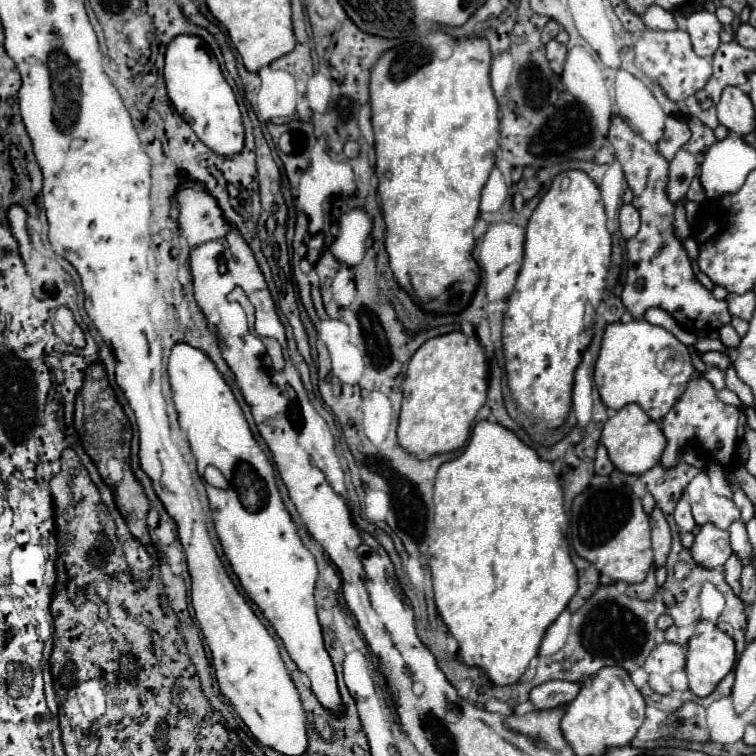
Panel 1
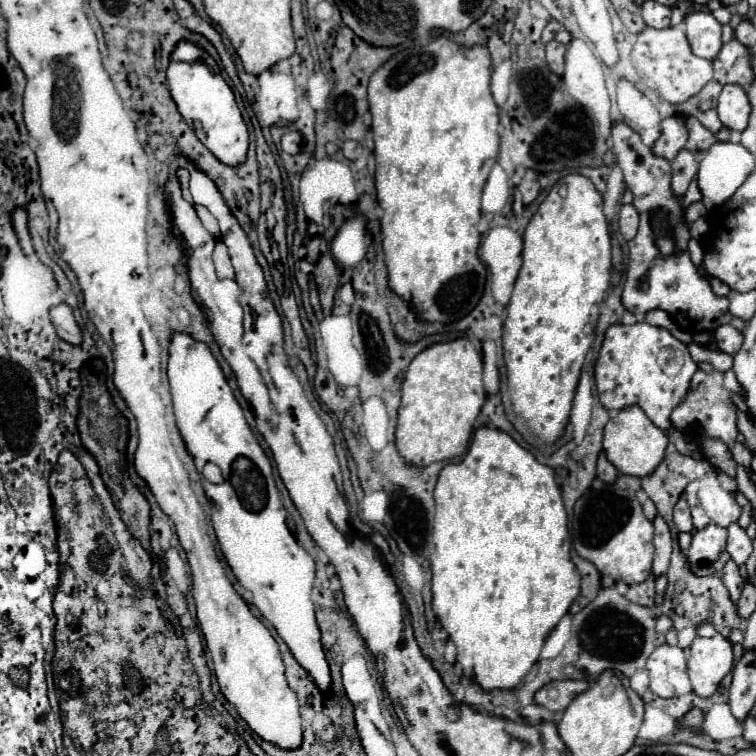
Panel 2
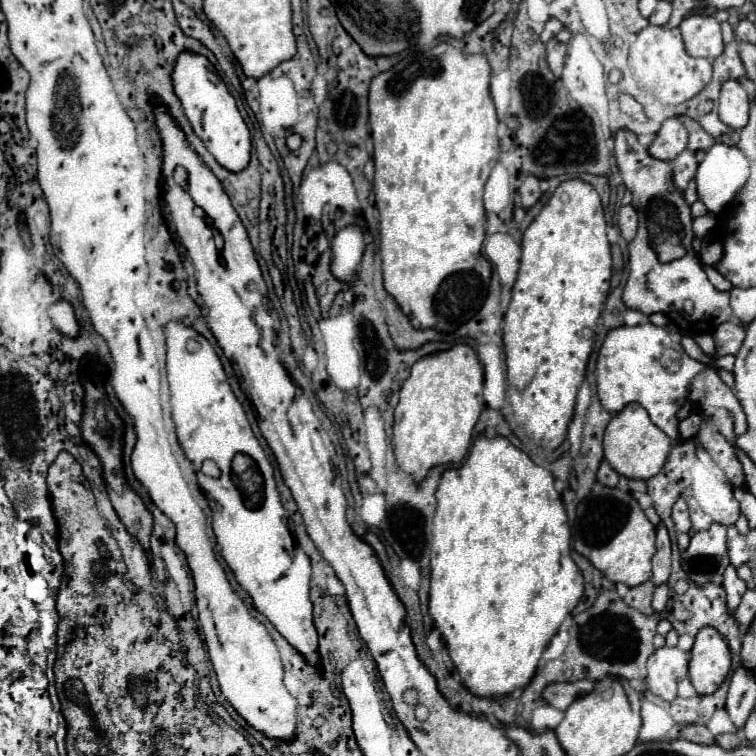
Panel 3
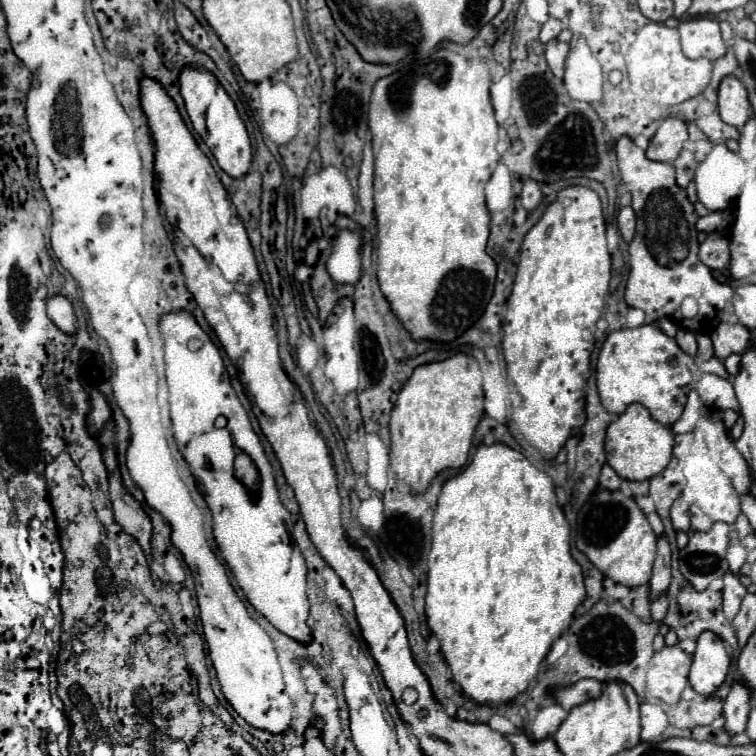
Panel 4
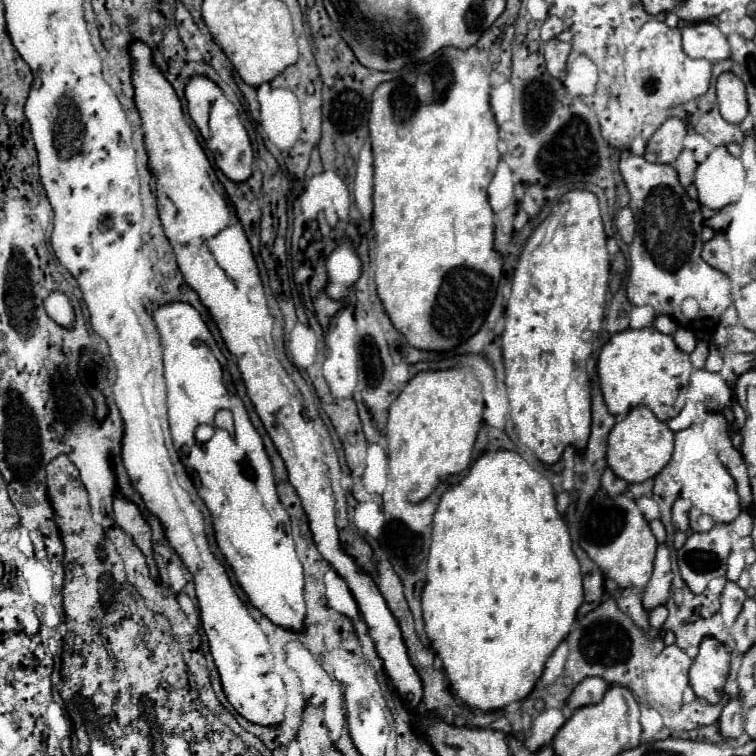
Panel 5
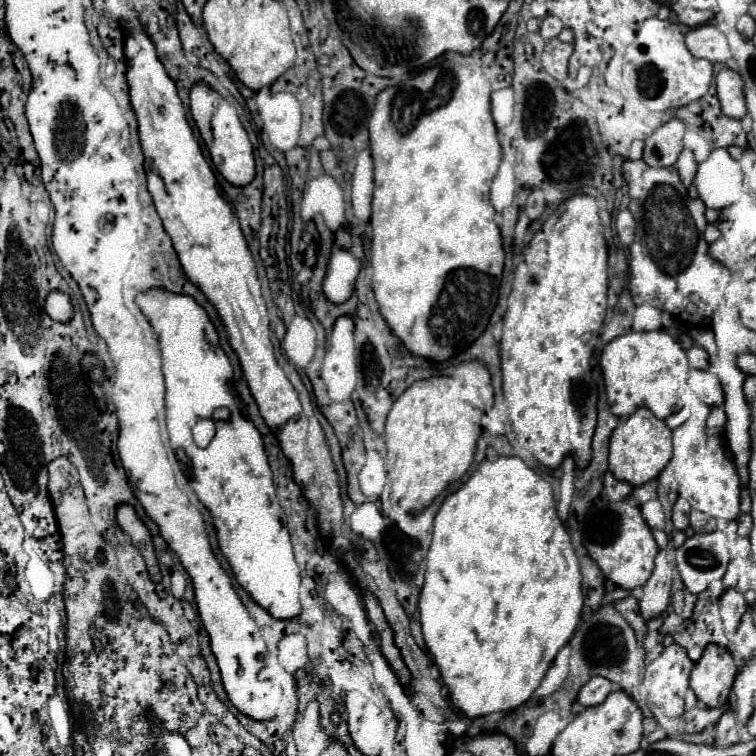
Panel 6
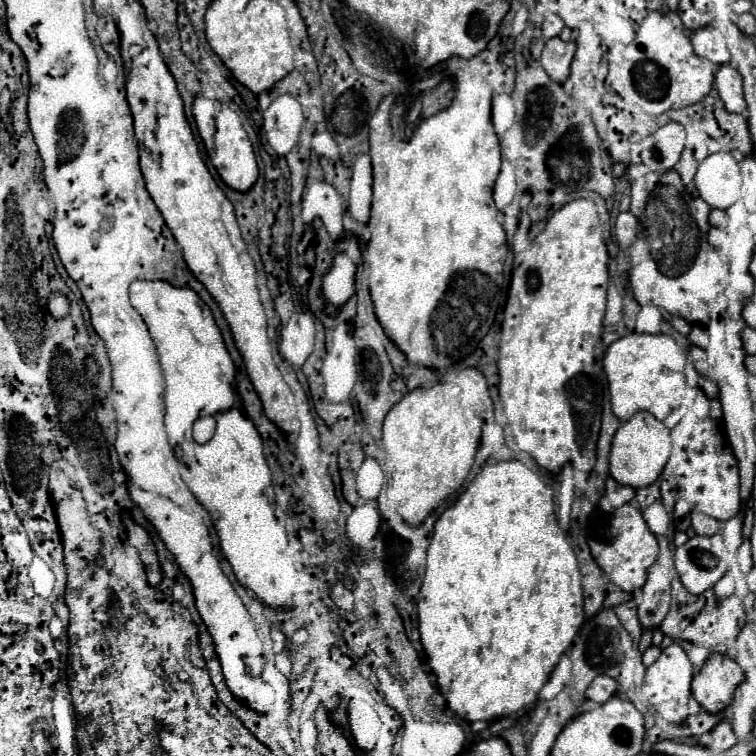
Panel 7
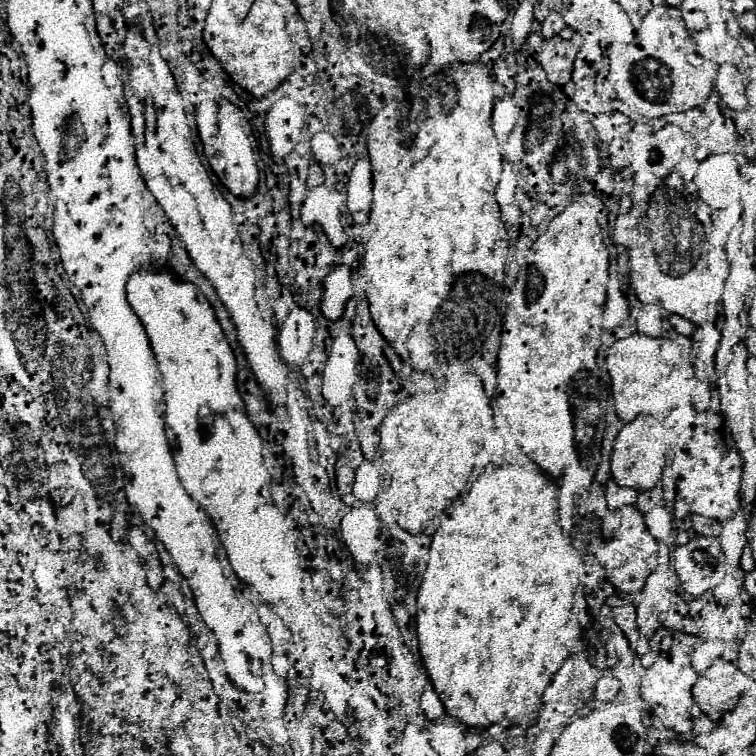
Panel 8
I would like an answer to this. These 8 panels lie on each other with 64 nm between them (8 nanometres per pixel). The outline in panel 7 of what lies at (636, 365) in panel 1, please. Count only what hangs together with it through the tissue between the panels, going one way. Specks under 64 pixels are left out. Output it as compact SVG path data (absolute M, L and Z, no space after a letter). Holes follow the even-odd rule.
M628 332L626 336L614 340L602 360L614 416L626 420L636 410L648 410L656 418L664 420L682 402L682 392L686 390L686 362L686 348L662 332Z

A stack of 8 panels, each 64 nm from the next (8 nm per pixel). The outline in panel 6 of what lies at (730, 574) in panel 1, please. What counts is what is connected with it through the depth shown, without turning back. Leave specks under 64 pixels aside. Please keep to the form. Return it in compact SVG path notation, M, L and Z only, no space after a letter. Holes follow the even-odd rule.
M728 588L722 598L720 598L720 612L722 612L722 622L724 622L724 630L726 632L734 632L742 614L746 612L746 600L744 594Z

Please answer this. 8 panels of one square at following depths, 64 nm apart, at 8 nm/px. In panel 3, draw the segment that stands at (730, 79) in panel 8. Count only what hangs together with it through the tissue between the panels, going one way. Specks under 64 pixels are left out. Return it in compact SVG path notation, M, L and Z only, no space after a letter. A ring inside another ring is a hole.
M736 80L724 82L718 108L720 120L732 130L742 130L744 124L748 124L748 108L750 108L750 98L746 90L740 86L740 82Z

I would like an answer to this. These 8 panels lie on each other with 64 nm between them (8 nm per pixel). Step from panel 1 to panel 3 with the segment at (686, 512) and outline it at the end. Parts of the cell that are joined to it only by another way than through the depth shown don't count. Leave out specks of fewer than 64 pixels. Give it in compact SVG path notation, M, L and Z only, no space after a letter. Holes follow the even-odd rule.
M678 498L674 508L672 508L672 520L676 524L678 532L690 532L692 524L690 524L690 514L688 514L688 504L684 498Z

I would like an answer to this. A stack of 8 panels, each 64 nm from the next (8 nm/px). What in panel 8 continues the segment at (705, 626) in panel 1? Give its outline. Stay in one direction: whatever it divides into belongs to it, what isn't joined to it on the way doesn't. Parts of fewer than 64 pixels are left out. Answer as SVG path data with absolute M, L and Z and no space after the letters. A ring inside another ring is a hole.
M724 656L714 658L710 668L702 670L692 684L692 694L702 712L716 718L724 710L732 708L738 696L748 688L748 676L740 672Z

